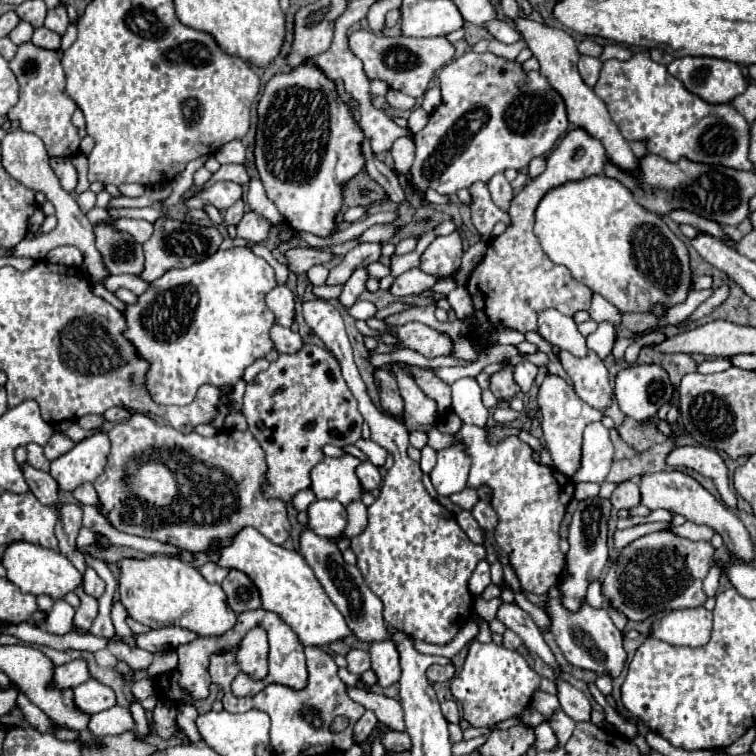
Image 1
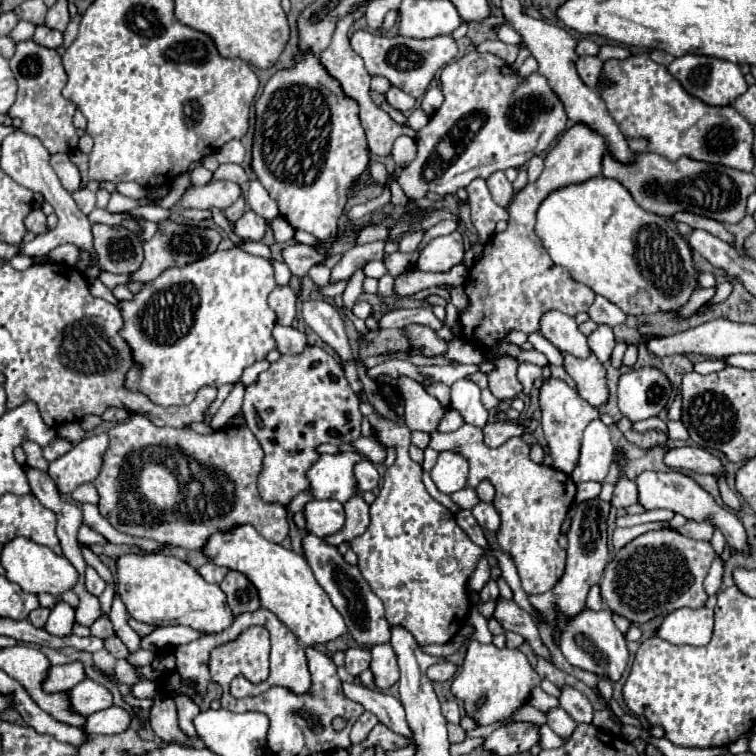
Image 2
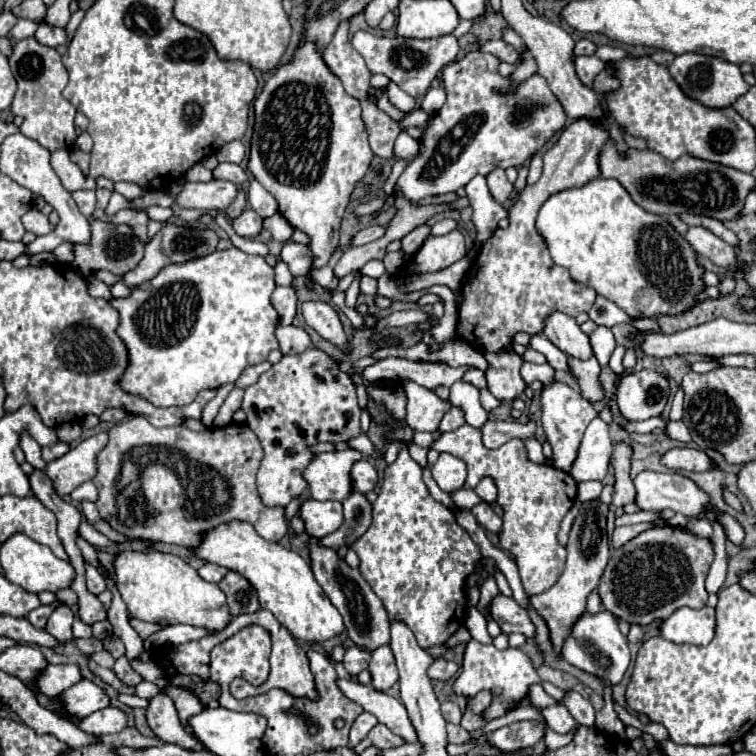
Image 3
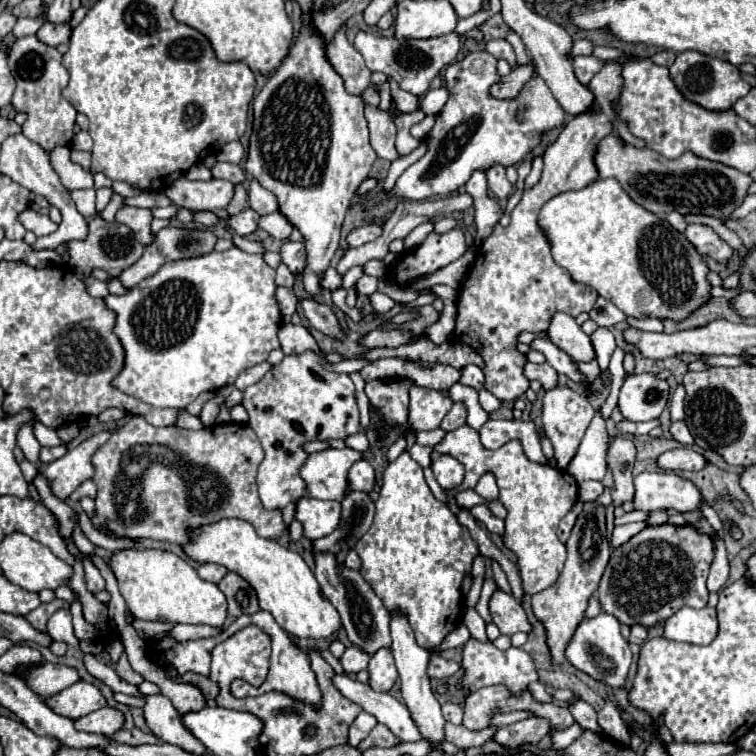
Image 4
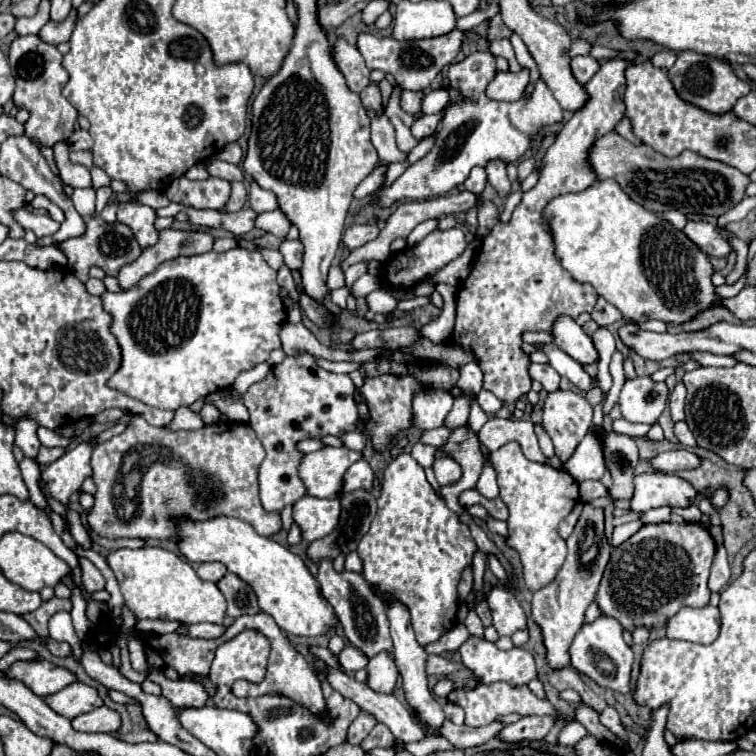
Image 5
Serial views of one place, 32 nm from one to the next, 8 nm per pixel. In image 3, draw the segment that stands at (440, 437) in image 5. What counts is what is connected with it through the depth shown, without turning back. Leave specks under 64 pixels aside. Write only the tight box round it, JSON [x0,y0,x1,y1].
[412,432,440,448]

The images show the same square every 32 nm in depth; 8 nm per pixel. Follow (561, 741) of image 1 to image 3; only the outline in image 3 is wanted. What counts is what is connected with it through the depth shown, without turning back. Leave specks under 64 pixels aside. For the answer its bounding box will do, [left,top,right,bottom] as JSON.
[542,704,576,734]

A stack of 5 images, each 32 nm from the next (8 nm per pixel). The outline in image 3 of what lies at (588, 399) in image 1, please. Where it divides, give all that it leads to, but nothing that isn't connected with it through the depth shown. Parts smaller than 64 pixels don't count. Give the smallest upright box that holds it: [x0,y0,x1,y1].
[568,356,604,404]

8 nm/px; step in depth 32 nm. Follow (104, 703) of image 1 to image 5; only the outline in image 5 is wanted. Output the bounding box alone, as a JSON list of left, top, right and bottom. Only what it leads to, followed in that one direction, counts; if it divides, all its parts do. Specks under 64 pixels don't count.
[44,682,104,718]

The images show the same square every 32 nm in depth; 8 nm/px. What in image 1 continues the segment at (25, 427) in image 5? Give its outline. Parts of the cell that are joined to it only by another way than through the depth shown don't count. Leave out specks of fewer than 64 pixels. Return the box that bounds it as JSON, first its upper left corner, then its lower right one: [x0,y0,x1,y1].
[26,444,50,472]

